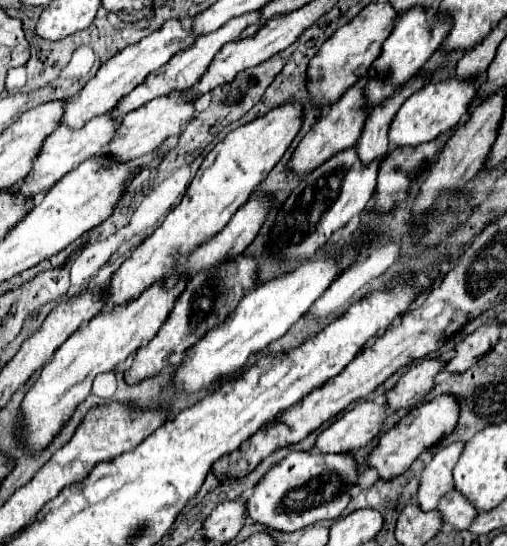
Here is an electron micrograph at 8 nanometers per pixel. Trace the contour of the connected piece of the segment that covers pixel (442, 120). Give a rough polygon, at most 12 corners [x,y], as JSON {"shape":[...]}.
{"shape":[[476,82],[426,84],[388,128],[392,146],[418,146],[466,118]]}

